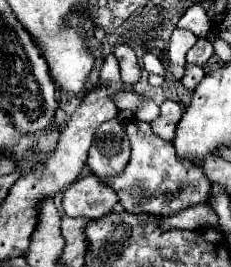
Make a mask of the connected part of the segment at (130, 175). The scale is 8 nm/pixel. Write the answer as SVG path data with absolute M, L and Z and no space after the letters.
M132 119L124 123L126 135L132 143L132 157L128 167L120 177L110 181L110 187L116 191L120 205L130 213L148 213L154 217L170 217L180 213L182 209L194 207L198 203L206 203L210 197L212 183L206 173L198 165L182 165L178 157L174 157L172 141L158 137L152 131L150 123Z

